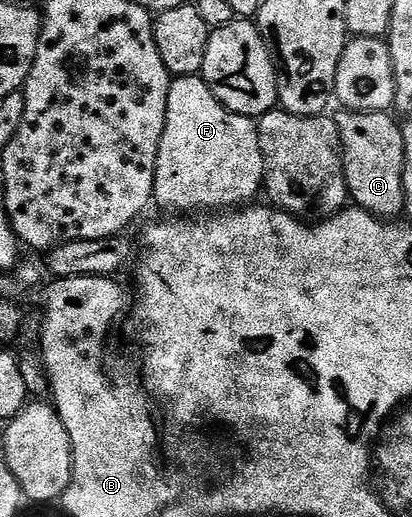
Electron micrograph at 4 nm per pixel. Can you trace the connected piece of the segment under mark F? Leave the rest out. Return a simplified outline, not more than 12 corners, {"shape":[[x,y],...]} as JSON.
{"shape":[[174,78],[154,204],[235,211],[262,189],[258,124]]}

